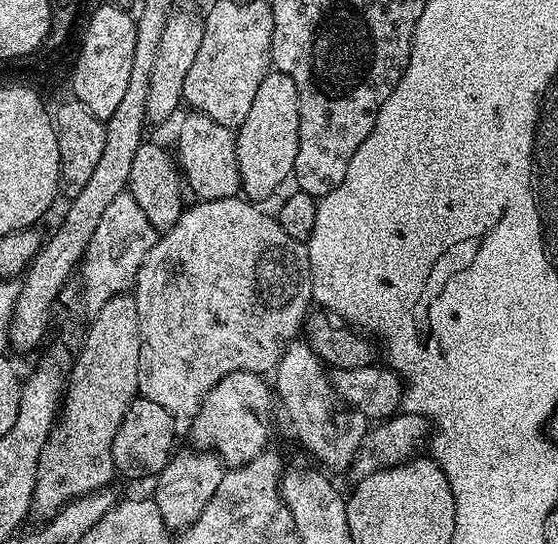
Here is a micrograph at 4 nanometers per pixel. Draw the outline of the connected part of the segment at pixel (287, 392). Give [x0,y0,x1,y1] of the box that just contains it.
[272,339,368,471]

